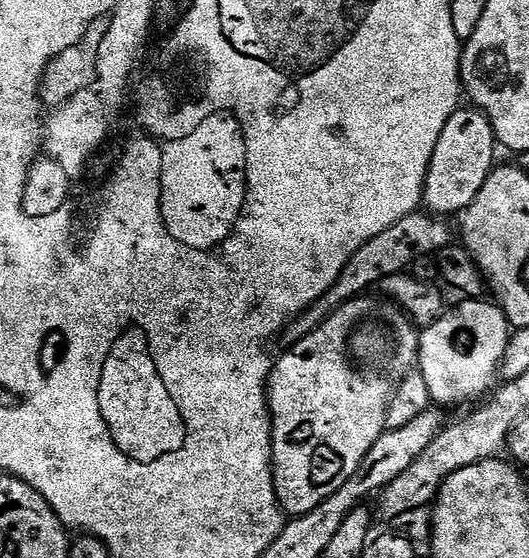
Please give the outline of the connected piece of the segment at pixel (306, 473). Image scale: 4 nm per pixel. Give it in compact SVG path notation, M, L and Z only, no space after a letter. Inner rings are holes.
M376 295L355 297L352 301L348 301L342 307L335 309L313 333L295 342L289 348L292 349L289 353L275 358L272 374L268 377L268 412L272 414L272 482L280 508L284 510L285 514L292 517L300 517L304 513L314 511L314 507L318 507L318 503L322 503L327 497L334 495L334 491L338 491L338 487L342 487L342 483L346 483L346 479L350 479L350 475L354 475L354 471L358 471L358 467L362 463L362 459L366 459L370 447L374 447L374 443L378 443L378 439L386 431L388 408L392 402L392 394L396 386L404 380L409 371L417 368L420 356L421 330L412 324L410 318L401 311L399 305L393 305L383 296L372 296Z

